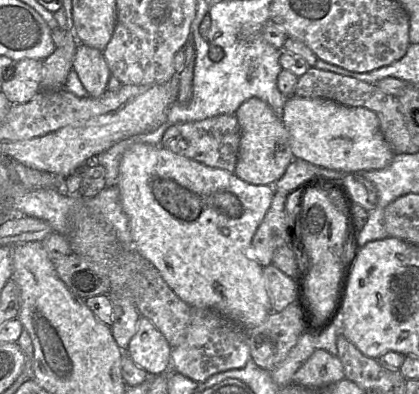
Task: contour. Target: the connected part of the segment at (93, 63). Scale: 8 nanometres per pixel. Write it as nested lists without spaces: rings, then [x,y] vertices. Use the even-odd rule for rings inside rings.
[[[78,43],[73,58],[73,69],[89,96],[100,97],[108,90],[111,72],[103,51]]]

